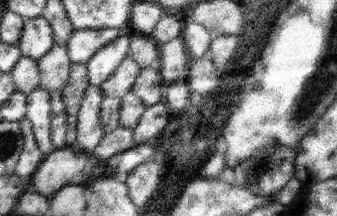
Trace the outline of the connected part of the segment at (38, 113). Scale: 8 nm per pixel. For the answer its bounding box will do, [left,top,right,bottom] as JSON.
[25,87,56,157]

